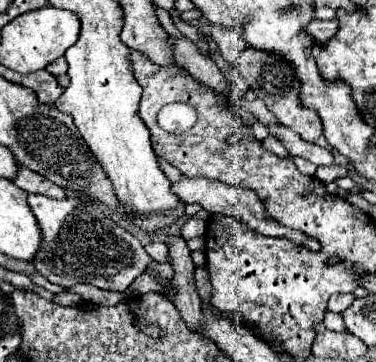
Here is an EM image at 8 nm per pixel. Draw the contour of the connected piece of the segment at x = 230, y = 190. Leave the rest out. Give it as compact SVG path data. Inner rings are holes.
M182 177L178 183L172 183L172 191L174 195L178 195L184 203L198 203L202 205L208 213L222 213L222 215L230 215L230 217L236 217L244 223L248 223L248 227L252 227L254 231L260 231L262 235L282 235L282 237L288 237L296 243L302 243L306 245L308 249L320 249L320 243L318 241L312 241L312 239L306 239L300 231L292 231L292 229L286 229L278 223L270 223L270 219L266 217L264 213L264 207L262 207L262 201L258 199L258 195L254 191L250 191L248 187L234 187L234 185L228 185L228 183L222 183L222 181L214 181L214 179L204 179L204 177Z

